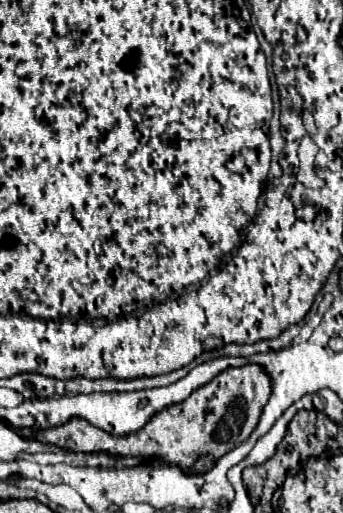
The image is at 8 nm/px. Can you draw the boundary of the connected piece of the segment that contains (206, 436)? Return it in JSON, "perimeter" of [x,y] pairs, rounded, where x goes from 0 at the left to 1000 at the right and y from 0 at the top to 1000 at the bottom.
{"perimeter":[[[717,710],[641,725],[618,745],[566,760],[536,784],[484,791],[478,799],[455,803],[420,834],[367,850],[327,850],[239,815],[210,815],[169,834],[117,842],[52,838],[52,846],[82,846],[117,862],[163,865],[204,881],[309,881],[321,889],[472,893],[490,904],[519,904],[548,924],[595,924],[641,889],[706,865],[741,842],[787,764],[793,741],[781,725],[752,710]]]}

